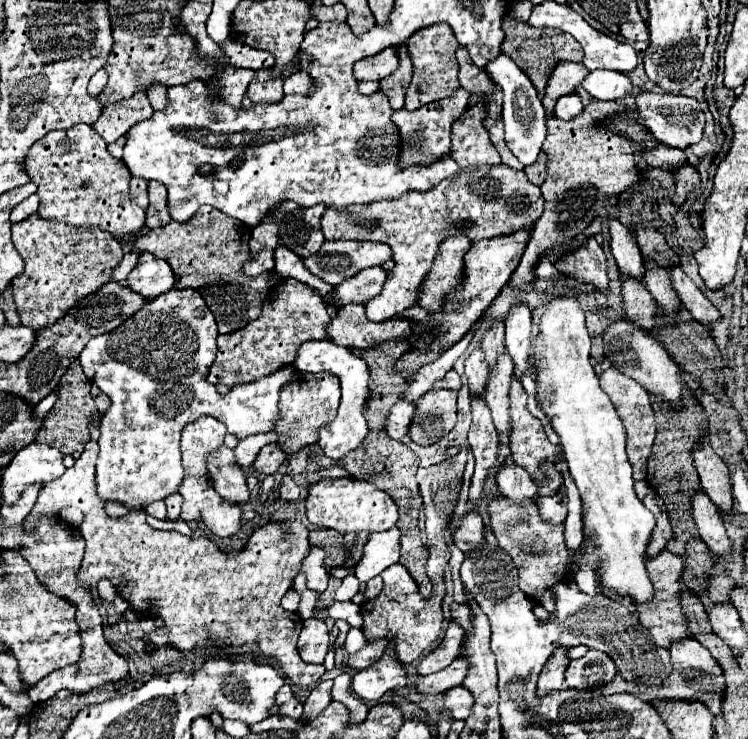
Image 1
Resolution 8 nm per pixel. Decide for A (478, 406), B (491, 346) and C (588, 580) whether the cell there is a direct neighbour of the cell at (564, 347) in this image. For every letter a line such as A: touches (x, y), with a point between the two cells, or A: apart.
A: apart
B: apart
C: touches (592, 566)

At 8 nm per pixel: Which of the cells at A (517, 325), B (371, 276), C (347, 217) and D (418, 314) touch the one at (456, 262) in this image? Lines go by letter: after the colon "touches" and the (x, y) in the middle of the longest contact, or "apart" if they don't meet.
A: apart
B: apart
C: touches (434, 258)
D: touches (423, 308)

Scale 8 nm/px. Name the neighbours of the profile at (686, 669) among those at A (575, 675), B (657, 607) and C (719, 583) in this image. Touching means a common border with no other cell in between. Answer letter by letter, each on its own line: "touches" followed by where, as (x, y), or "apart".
A: touches (609, 682)
B: touches (675, 639)
C: apart

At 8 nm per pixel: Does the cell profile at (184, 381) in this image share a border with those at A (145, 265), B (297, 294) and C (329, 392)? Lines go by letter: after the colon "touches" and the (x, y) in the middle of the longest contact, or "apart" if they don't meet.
A: touches (161, 294)
B: touches (212, 362)
C: touches (279, 398)

